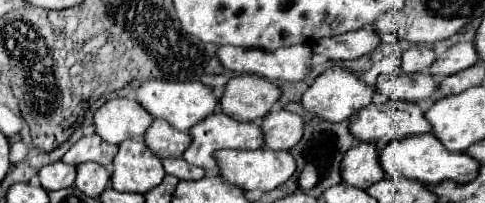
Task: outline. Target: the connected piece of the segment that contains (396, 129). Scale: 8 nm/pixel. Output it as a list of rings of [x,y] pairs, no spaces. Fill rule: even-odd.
[[[383,101],[383,103],[371,103],[365,109],[361,109],[361,113],[357,113],[357,117],[349,123],[349,133],[353,133],[353,137],[357,141],[373,143],[381,151],[387,143],[391,143],[395,139],[429,133],[429,123],[423,115],[423,109],[419,109],[415,103]]]

